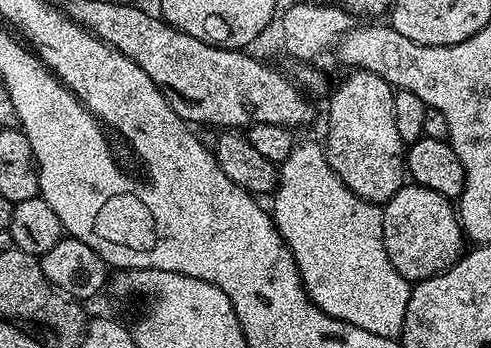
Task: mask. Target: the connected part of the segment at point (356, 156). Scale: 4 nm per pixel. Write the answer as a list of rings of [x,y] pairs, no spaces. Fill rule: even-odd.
[[[360,70],[348,73],[350,76],[338,86],[329,100],[329,137],[323,140],[324,152],[331,170],[338,178],[361,199],[373,204],[384,205],[402,184],[407,180],[405,153],[407,146],[399,138],[399,129],[395,127],[394,87],[379,74],[371,74]]]

